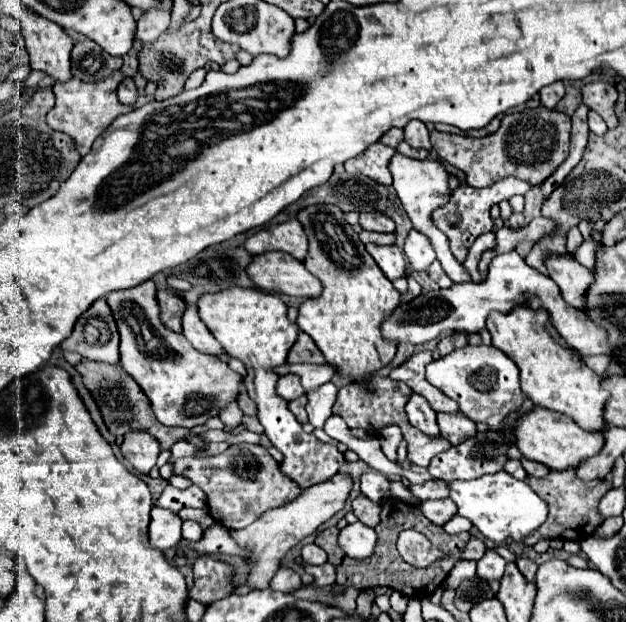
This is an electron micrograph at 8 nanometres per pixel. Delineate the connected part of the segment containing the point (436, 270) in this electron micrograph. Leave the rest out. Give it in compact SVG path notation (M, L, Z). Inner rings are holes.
M437 260L427 268L427 274L429 274L429 276L431 276L431 278L441 286L441 288L449 288L449 286L453 284L453 280L445 274L445 270L441 268L441 264L439 264Z

